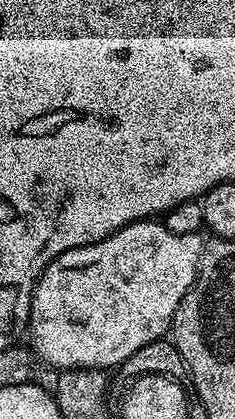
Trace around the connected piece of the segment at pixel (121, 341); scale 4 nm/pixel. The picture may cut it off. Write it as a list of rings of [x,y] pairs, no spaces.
[[[145,220],[143,222],[131,222],[128,226],[123,226],[121,230],[115,230],[110,236],[106,236],[102,240],[98,240],[94,244],[86,244],[82,248],[74,248],[73,250],[67,250],[62,252],[62,256],[58,256],[53,262],[50,263],[47,268],[40,273],[40,279],[36,282],[35,288],[32,289],[32,311],[28,317],[27,333],[32,334],[32,342],[30,342],[31,349],[35,350],[36,354],[43,362],[48,362],[50,365],[55,366],[57,370],[71,370],[73,372],[79,372],[81,370],[104,370],[109,368],[108,366],[116,366],[116,368],[123,367],[126,360],[130,360],[130,356],[134,356],[134,352],[138,352],[138,348],[146,348],[146,344],[151,342],[159,342],[171,331],[172,317],[174,312],[178,308],[178,304],[182,304],[182,300],[186,296],[186,292],[196,282],[196,273],[200,271],[200,257],[204,254],[205,239],[200,234],[175,234],[165,228],[163,221],[160,220]]]

